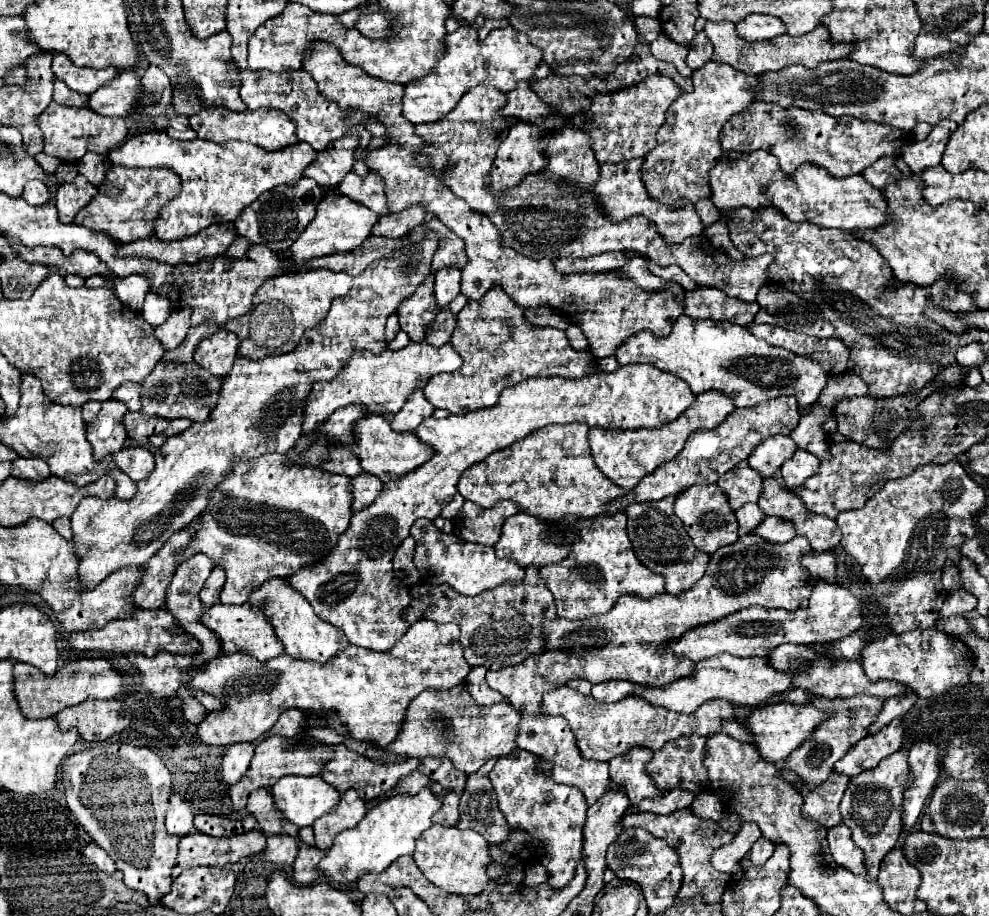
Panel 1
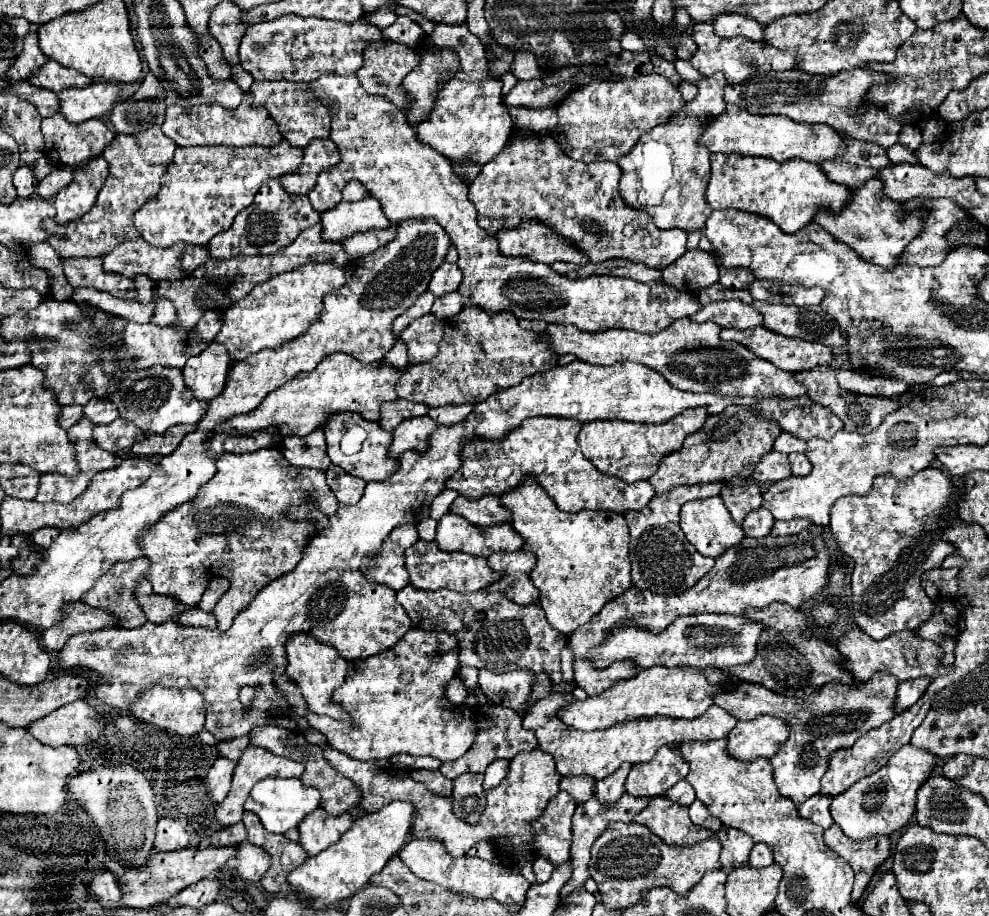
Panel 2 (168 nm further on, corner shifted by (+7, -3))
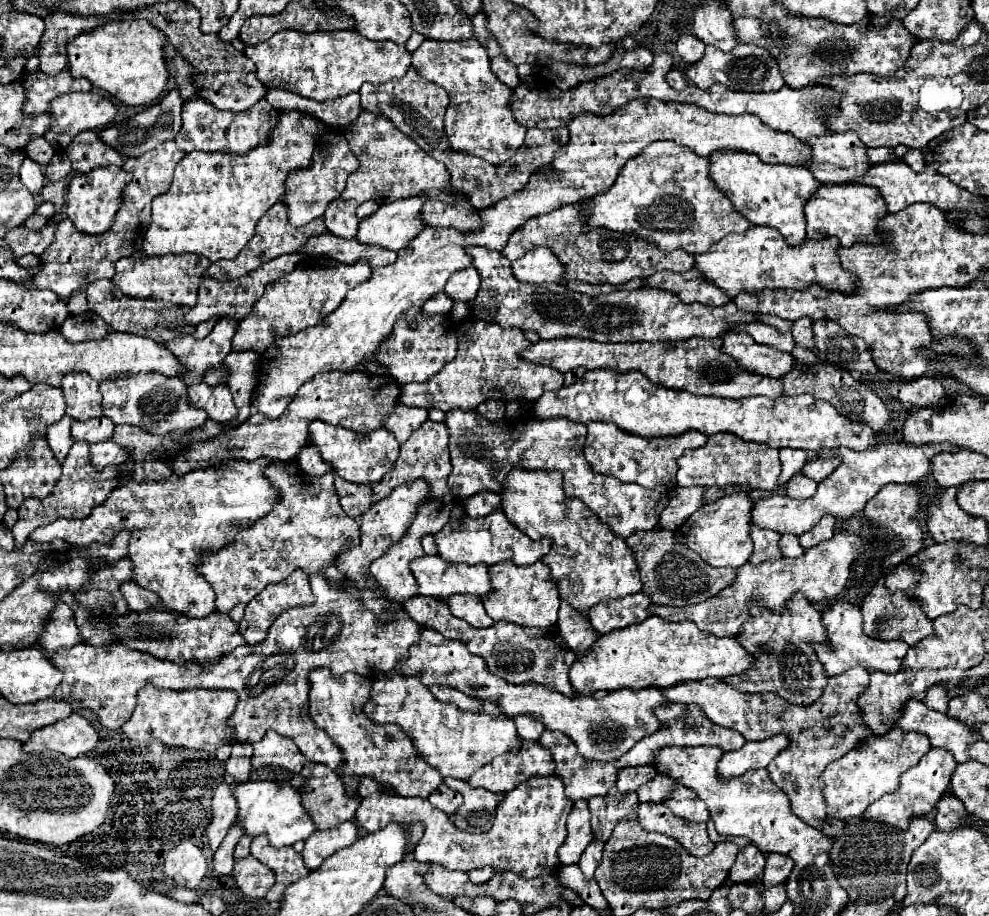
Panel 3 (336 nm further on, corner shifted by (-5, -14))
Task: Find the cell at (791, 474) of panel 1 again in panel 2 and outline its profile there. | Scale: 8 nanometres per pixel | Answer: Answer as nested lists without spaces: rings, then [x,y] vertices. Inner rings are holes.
[[[792,453],[790,457],[790,467],[792,467],[792,475],[796,477],[804,477],[812,471],[812,463],[806,459],[804,453]]]

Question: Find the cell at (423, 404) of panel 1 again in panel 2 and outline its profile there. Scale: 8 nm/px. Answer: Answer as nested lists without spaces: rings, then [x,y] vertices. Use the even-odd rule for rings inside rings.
[[[394,399],[394,401],[384,403],[384,411],[380,415],[380,425],[386,431],[394,431],[396,425],[400,425],[402,421],[428,415],[428,411],[430,409],[424,403],[414,403],[414,401],[408,401],[408,399]]]

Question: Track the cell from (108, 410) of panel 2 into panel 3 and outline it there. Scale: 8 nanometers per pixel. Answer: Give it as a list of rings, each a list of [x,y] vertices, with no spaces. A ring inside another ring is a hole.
[[[100,416],[100,418],[92,418],[88,422],[74,422],[70,434],[72,434],[72,438],[76,442],[84,440],[88,444],[94,444],[94,442],[110,440],[112,438],[112,432],[114,432],[112,420]]]

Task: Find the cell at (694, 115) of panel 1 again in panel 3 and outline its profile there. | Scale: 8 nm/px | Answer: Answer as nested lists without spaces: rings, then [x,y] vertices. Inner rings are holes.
[[[652,142],[640,156],[628,160],[614,186],[584,206],[582,218],[588,228],[636,234],[654,242],[664,254],[678,248],[690,254],[708,250],[726,234],[746,232],[752,226],[708,178],[708,158],[698,158],[674,142]]]

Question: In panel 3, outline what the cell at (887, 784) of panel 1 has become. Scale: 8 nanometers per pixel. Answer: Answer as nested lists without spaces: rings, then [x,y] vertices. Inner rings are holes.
[[[930,748],[924,754],[924,758],[918,762],[918,766],[914,766],[912,770],[908,770],[904,774],[900,790],[896,790],[896,794],[886,794],[878,802],[874,802],[874,806],[868,806],[868,810],[864,812],[864,818],[876,818],[882,822],[890,822],[892,826],[896,826],[900,830],[906,830],[906,824],[912,818],[928,816],[934,810],[938,800],[948,790],[954,770],[956,770],[956,760],[954,760],[952,752],[940,750],[940,748]]]

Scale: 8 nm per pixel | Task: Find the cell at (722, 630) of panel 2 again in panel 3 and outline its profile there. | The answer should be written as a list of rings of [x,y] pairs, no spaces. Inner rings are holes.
[[[650,616],[640,624],[598,636],[598,640],[592,644],[592,648],[584,656],[576,656],[576,662],[572,664],[568,678],[572,682],[572,690],[588,696],[598,690],[618,690],[618,688],[630,688],[630,690],[642,690],[648,686],[656,688],[668,688],[676,682],[686,680],[704,680],[704,678],[726,678],[732,674],[744,672],[746,666],[752,666],[752,656],[744,652],[744,648],[732,638],[716,638],[714,634],[700,632],[694,622],[668,622],[658,616]]]

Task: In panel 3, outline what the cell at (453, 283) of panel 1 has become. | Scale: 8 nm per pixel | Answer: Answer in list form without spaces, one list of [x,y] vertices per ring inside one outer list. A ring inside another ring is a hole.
[[[470,264],[468,268],[462,268],[448,278],[444,292],[456,302],[470,302],[476,298],[478,288],[480,288],[480,276],[476,268]]]

